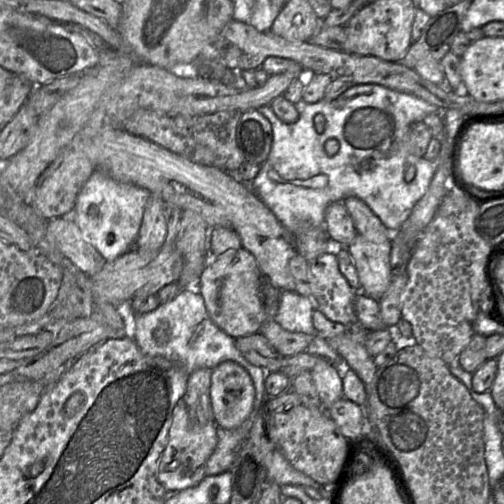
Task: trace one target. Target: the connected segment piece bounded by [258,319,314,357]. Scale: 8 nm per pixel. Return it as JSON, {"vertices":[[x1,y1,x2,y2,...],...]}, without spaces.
{"vertices":[[265,319,258,333,262,334,283,357,305,352,314,336,289,332,283,329,273,319]]}

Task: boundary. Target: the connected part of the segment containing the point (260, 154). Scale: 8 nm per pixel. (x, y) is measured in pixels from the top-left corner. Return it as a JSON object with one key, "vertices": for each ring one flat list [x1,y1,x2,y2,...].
{"vertices":[[258,110,244,112,236,129,236,141,245,162,262,165,273,142,270,121]]}

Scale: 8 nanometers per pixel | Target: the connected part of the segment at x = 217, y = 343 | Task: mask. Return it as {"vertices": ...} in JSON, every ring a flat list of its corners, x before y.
{"vertices":[[182,290,170,302,160,305,155,310,135,314,135,320,133,339,141,352,148,356,164,357,179,365,188,374,200,368,214,369,225,361,233,361,242,366,251,376,255,387,253,409,245,422,257,415,262,399,266,401,268,398,264,386,267,371,246,360,235,346,236,338,227,335,212,321,200,293]]}

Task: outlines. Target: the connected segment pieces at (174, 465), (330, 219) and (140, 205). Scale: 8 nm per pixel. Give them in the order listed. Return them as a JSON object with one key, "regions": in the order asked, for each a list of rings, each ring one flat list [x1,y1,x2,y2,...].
{"regions":[[[181,399,173,410,168,443,157,466,157,479,168,491,181,491,198,485,206,476,206,464,217,446,217,425,205,426,191,422,185,402]],[[335,201,327,206,324,226,335,248,348,247,358,235,343,201]],[[94,170,77,195,75,222,84,240,92,245,107,262,112,262,129,250,135,242,142,223,150,192,144,188,115,181,102,170]]]}

